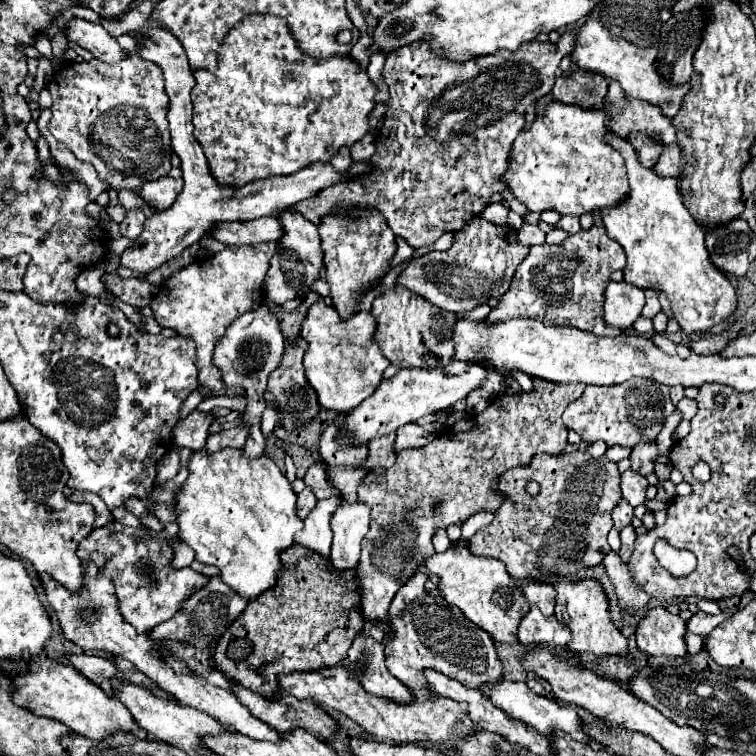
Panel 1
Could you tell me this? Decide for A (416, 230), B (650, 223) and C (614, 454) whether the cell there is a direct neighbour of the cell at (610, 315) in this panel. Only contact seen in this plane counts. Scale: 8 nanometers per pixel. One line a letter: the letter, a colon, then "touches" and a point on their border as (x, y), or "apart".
A: apart
B: touches (634, 285)
C: apart

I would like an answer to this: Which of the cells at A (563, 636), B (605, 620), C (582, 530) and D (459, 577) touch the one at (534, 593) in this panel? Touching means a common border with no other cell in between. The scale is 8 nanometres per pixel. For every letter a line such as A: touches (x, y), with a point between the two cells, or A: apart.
A: touches (541, 612)
B: touches (555, 600)
C: touches (538, 582)
D: touches (525, 596)

